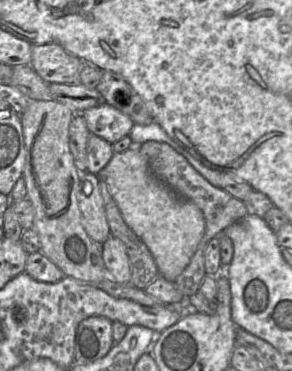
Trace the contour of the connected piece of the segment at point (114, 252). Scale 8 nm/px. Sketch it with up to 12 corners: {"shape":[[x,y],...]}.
{"shape":[[110,235],[102,244],[109,277],[130,283],[130,262],[121,240]]}

